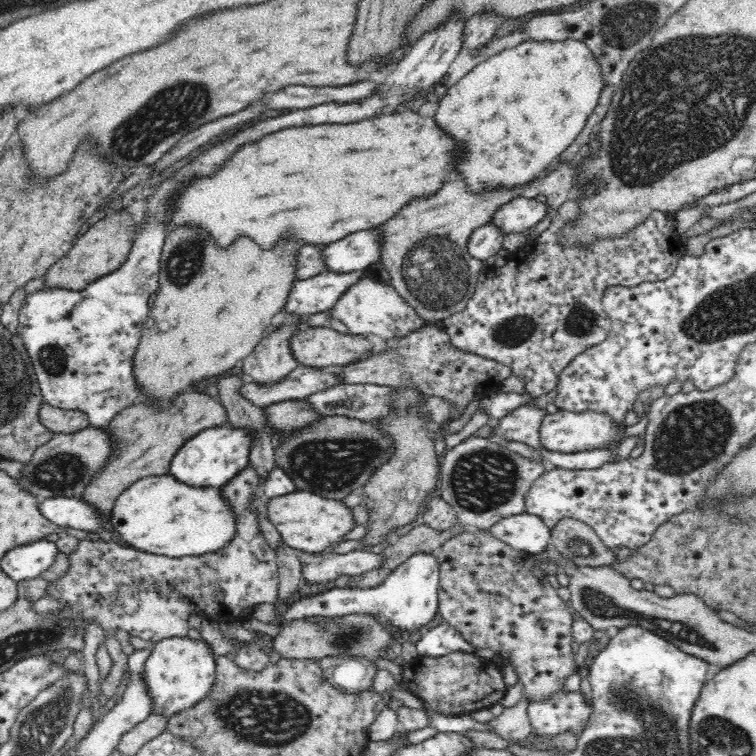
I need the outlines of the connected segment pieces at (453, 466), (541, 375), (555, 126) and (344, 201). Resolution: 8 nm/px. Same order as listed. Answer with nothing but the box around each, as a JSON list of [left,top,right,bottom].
[[437,436,546,532],[440,197,685,399],[436,40,604,195],[170,110,454,248]]

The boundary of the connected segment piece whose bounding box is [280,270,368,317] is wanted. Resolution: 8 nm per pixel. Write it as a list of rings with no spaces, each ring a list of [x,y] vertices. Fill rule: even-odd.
[[[325,270],[312,278],[295,280],[280,314],[295,314],[299,317],[328,311],[349,286],[356,284],[367,272],[334,273]]]

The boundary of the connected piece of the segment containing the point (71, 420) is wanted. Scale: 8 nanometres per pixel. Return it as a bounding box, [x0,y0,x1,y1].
[39,401,91,434]

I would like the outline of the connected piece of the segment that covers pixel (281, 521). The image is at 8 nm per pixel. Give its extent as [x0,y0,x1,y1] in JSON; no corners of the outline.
[264,491,354,553]

